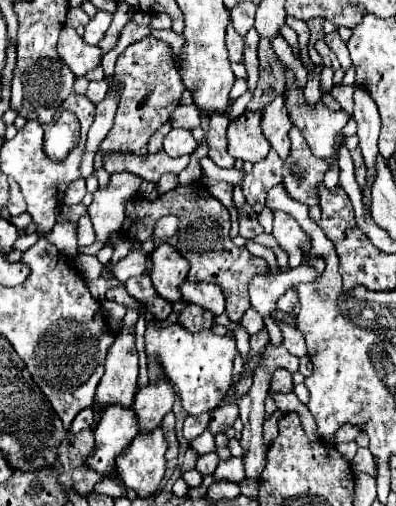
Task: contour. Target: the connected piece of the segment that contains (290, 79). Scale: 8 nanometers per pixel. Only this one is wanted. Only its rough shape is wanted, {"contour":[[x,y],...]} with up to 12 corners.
{"contour":[[282,64],[292,124],[312,154],[336,164],[338,132],[351,115],[308,106],[304,88]]}

